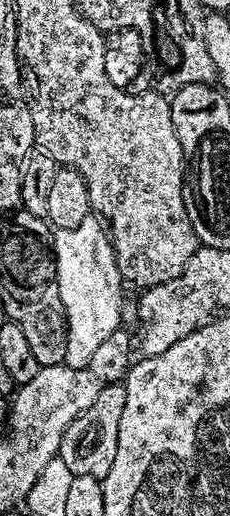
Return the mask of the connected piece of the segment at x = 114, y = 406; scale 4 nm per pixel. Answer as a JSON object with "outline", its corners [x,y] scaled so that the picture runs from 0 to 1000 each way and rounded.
{"outline":[[[487,742],[430,756],[417,777],[296,824],[278,839],[278,855],[261,855],[252,890],[304,911],[309,922],[417,924],[457,928],[470,909],[487,909],[487,893],[504,893],[513,868],[513,833],[522,831],[522,800],[539,800],[548,752],[530,742]]]}

